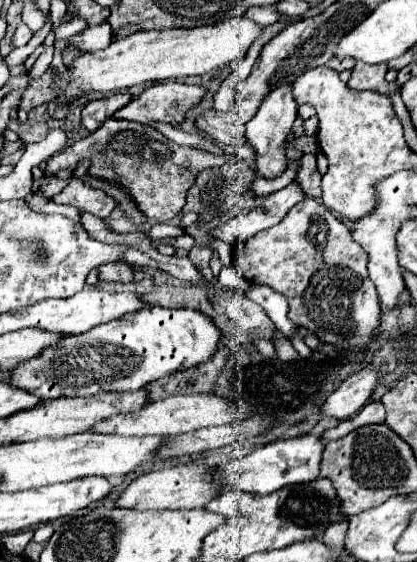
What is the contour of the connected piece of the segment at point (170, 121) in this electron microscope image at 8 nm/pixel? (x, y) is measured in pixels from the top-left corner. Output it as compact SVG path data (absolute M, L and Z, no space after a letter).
M167 81L167 83L157 83L147 87L141 95L133 97L129 105L121 107L117 113L113 113L111 119L127 119L135 121L141 125L153 125L153 123L167 123L167 125L181 125L185 121L187 111L197 105L205 97L207 89L203 85L191 85L183 81Z

